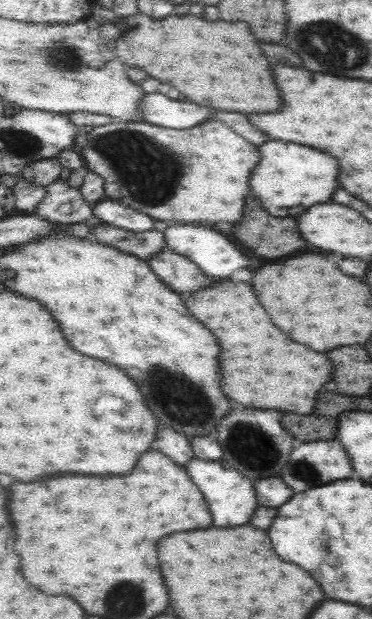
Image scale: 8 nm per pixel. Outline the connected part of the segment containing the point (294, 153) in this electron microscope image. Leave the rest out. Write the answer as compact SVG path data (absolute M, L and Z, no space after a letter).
M281 141L263 142L257 151L259 161L250 171L249 193L259 199L273 217L299 215L315 203L325 203L337 187L337 165L321 151Z

